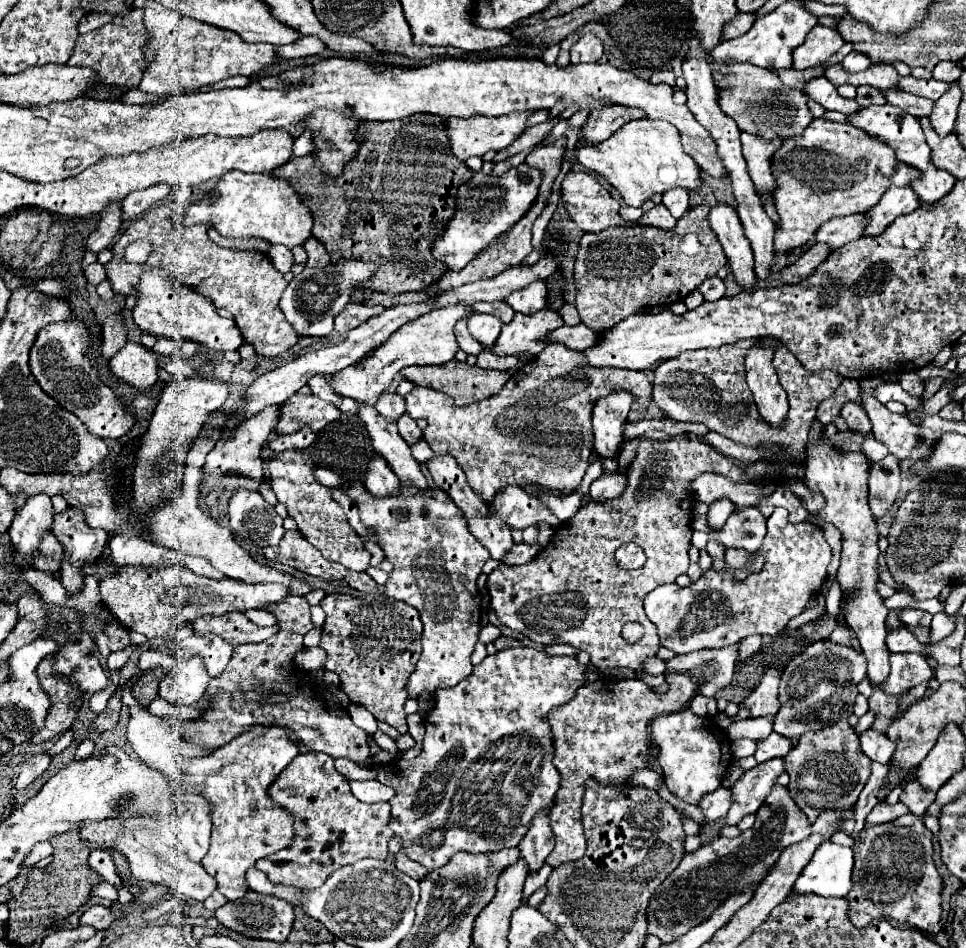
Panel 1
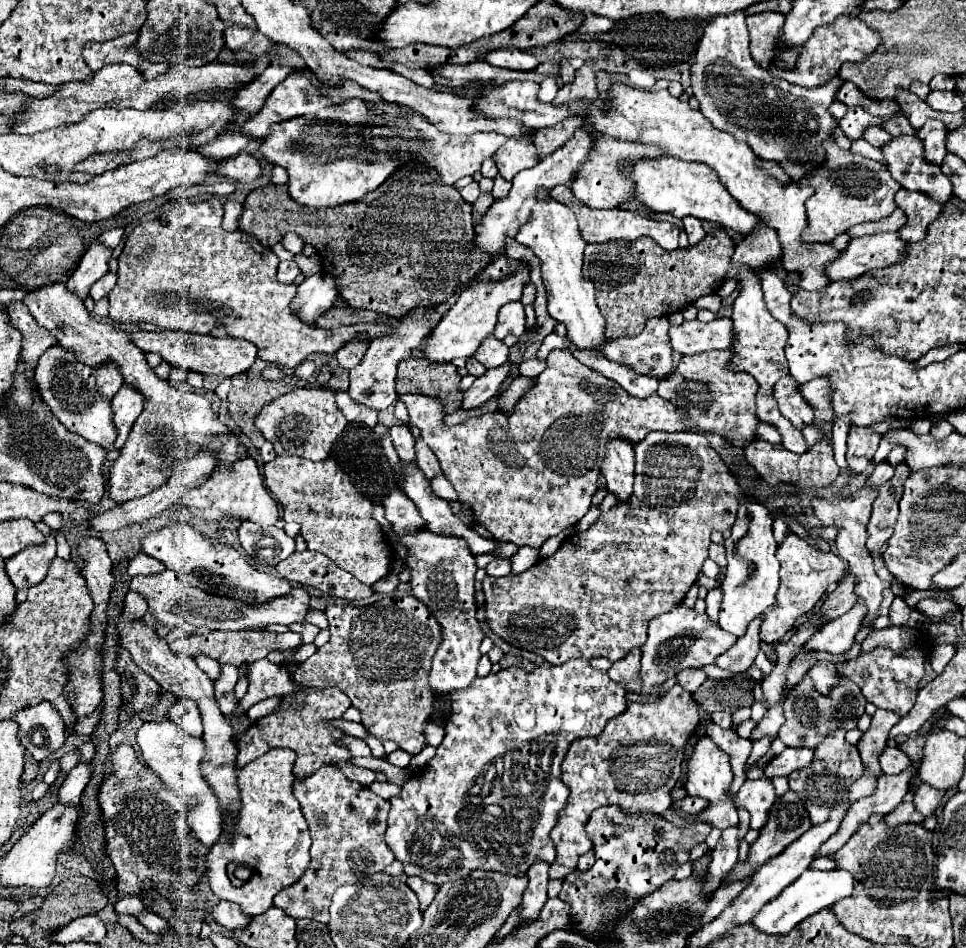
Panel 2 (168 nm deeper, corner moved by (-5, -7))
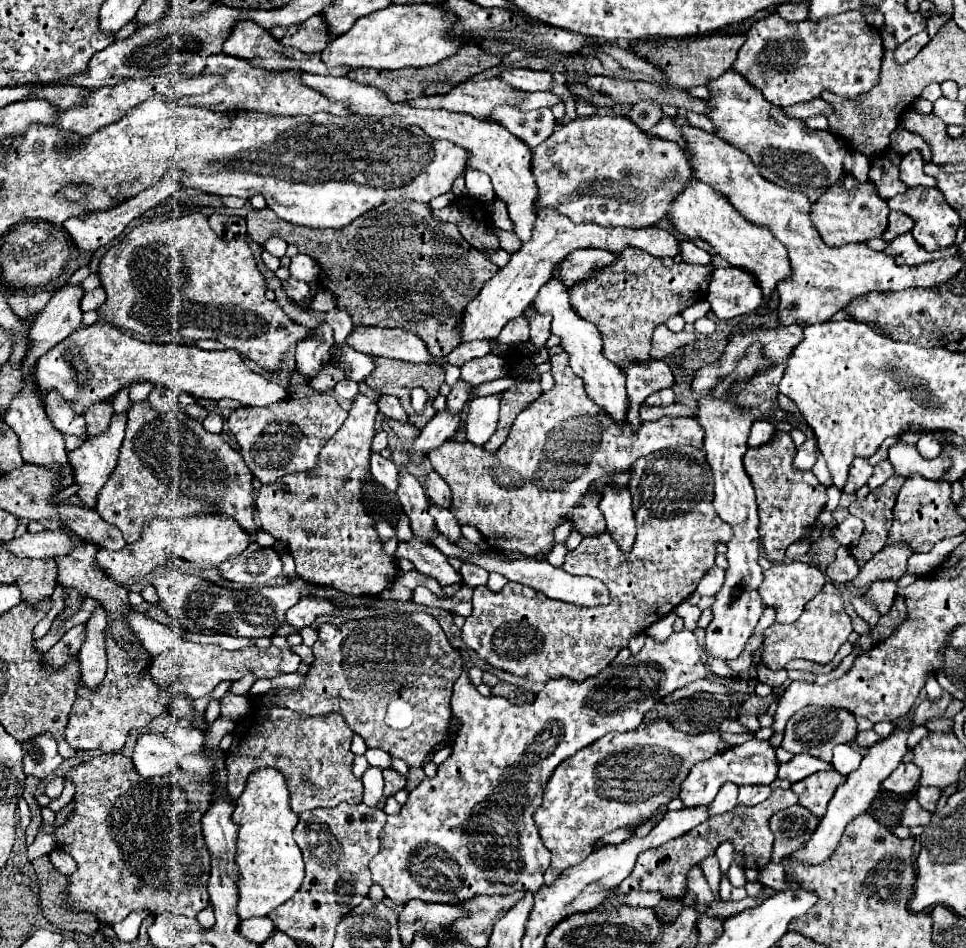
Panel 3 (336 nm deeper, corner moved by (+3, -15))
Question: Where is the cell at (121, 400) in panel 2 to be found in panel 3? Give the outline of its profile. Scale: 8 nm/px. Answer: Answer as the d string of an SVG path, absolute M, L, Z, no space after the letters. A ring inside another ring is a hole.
M114 415L112 423L110 423L110 429L106 433L98 435L92 441L84 441L84 445L80 449L68 453L70 463L74 467L74 479L76 479L76 485L78 485L76 495L80 497L80 501L86 509L96 509L96 495L102 491L104 483L108 481L108 475L112 475L112 471L116 467L118 449L120 449L122 439L124 439L124 429L126 429L126 415Z

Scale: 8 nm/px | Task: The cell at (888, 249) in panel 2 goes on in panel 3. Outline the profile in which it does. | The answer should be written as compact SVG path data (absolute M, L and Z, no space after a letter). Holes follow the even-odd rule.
M904 233L890 241L890 245L884 251L890 253L900 265L920 265L944 257L942 251L924 251L924 247L920 247L910 233Z

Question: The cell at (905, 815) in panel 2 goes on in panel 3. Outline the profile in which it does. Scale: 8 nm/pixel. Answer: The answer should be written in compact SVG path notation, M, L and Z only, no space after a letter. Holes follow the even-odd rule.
M912 797L912 799L908 801L908 807L906 807L904 813L902 813L902 825L914 827L914 825L926 825L928 821L930 821L930 813L924 811L924 809L918 805L916 797Z

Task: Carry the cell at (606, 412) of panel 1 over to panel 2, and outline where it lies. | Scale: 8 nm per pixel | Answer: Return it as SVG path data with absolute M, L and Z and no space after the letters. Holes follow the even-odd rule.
M608 439L606 457L602 473L606 477L606 487L620 501L632 495L634 483L634 449L626 439Z

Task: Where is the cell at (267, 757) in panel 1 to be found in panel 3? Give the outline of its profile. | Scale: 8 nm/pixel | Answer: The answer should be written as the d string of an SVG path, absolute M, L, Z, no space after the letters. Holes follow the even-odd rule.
M266 767L248 777L248 787L234 809L234 823L238 825L236 863L240 867L238 915L240 919L264 917L286 903L304 881L302 853L292 837L298 815L290 809L286 781L280 771Z

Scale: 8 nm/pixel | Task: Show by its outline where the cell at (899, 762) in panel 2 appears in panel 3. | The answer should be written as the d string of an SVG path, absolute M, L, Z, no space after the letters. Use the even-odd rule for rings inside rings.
M900 763L900 767L894 769L888 779L882 781L882 789L906 795L918 789L918 781L920 781L920 769L914 763Z

